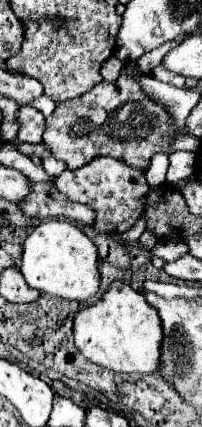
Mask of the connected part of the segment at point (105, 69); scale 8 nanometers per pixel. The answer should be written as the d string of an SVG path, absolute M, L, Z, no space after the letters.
M108 58L106 62L104 62L104 66L102 66L102 76L104 76L104 80L106 82L116 82L118 80L118 76L120 76L120 70L122 70L122 62L118 60L118 58Z

